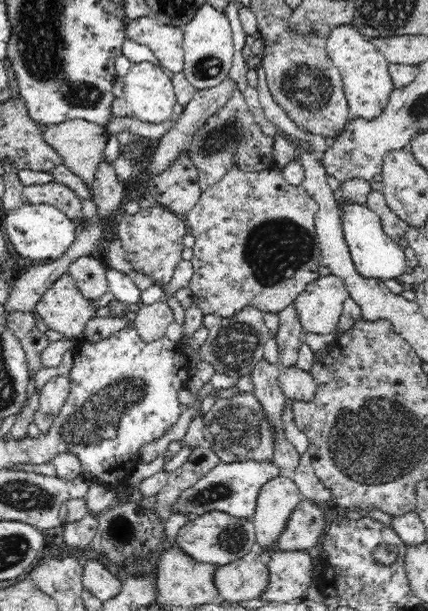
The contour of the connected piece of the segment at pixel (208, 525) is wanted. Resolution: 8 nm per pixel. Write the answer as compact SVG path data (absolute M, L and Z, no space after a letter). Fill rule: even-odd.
M213 510L195 515L179 531L179 536L172 541L196 561L219 567L247 555L256 543L256 530L253 522L248 518L235 517L225 511Z

